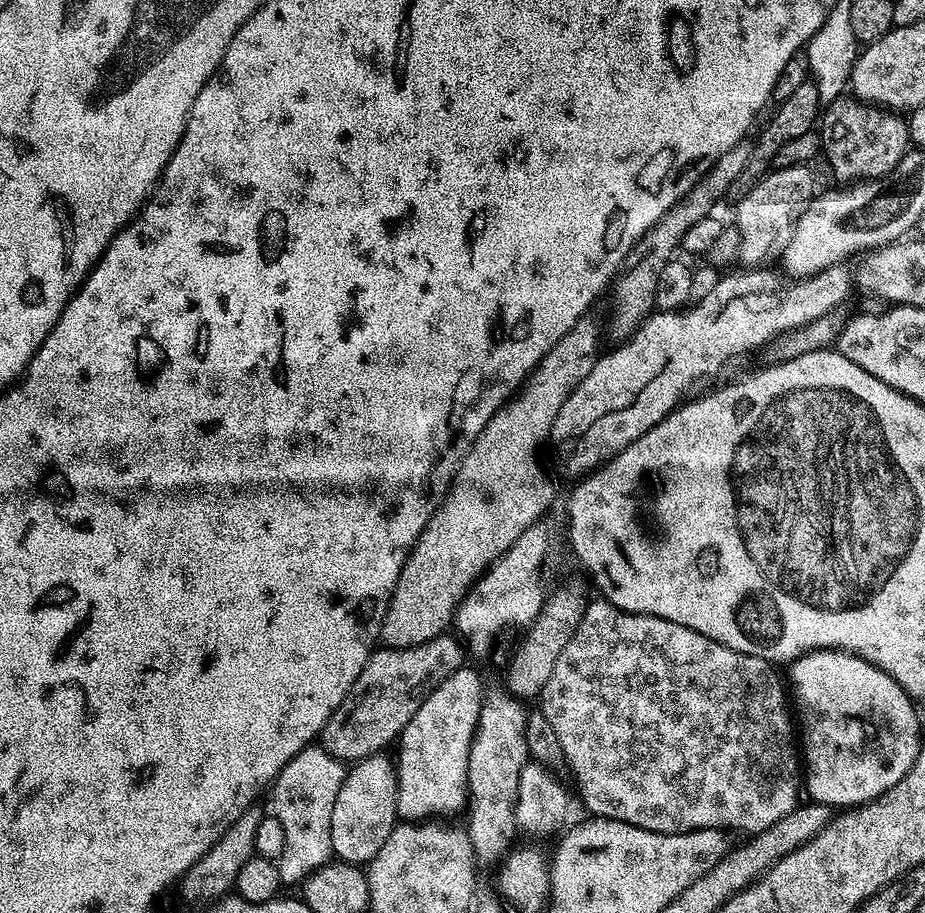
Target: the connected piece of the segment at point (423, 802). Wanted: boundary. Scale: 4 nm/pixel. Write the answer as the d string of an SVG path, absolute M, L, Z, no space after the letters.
M469 666L450 674L418 706L414 718L400 731L400 760L396 764L396 814L401 821L418 822L465 807L468 794L468 755L478 726L486 687Z

